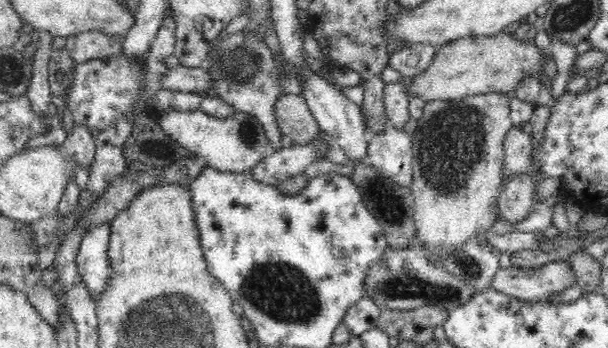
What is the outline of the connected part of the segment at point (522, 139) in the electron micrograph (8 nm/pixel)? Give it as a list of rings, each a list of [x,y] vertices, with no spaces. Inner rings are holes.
[[[513,125],[504,140],[505,161],[503,176],[531,175],[533,143],[531,134],[524,132],[521,126]]]

